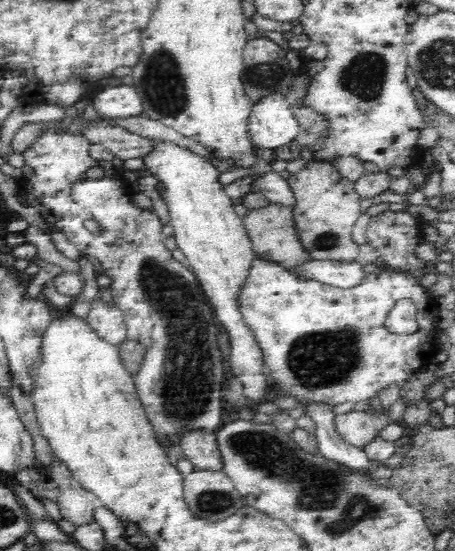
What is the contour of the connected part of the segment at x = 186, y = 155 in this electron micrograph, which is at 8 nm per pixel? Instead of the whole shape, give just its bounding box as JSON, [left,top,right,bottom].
[142,139,271,403]

